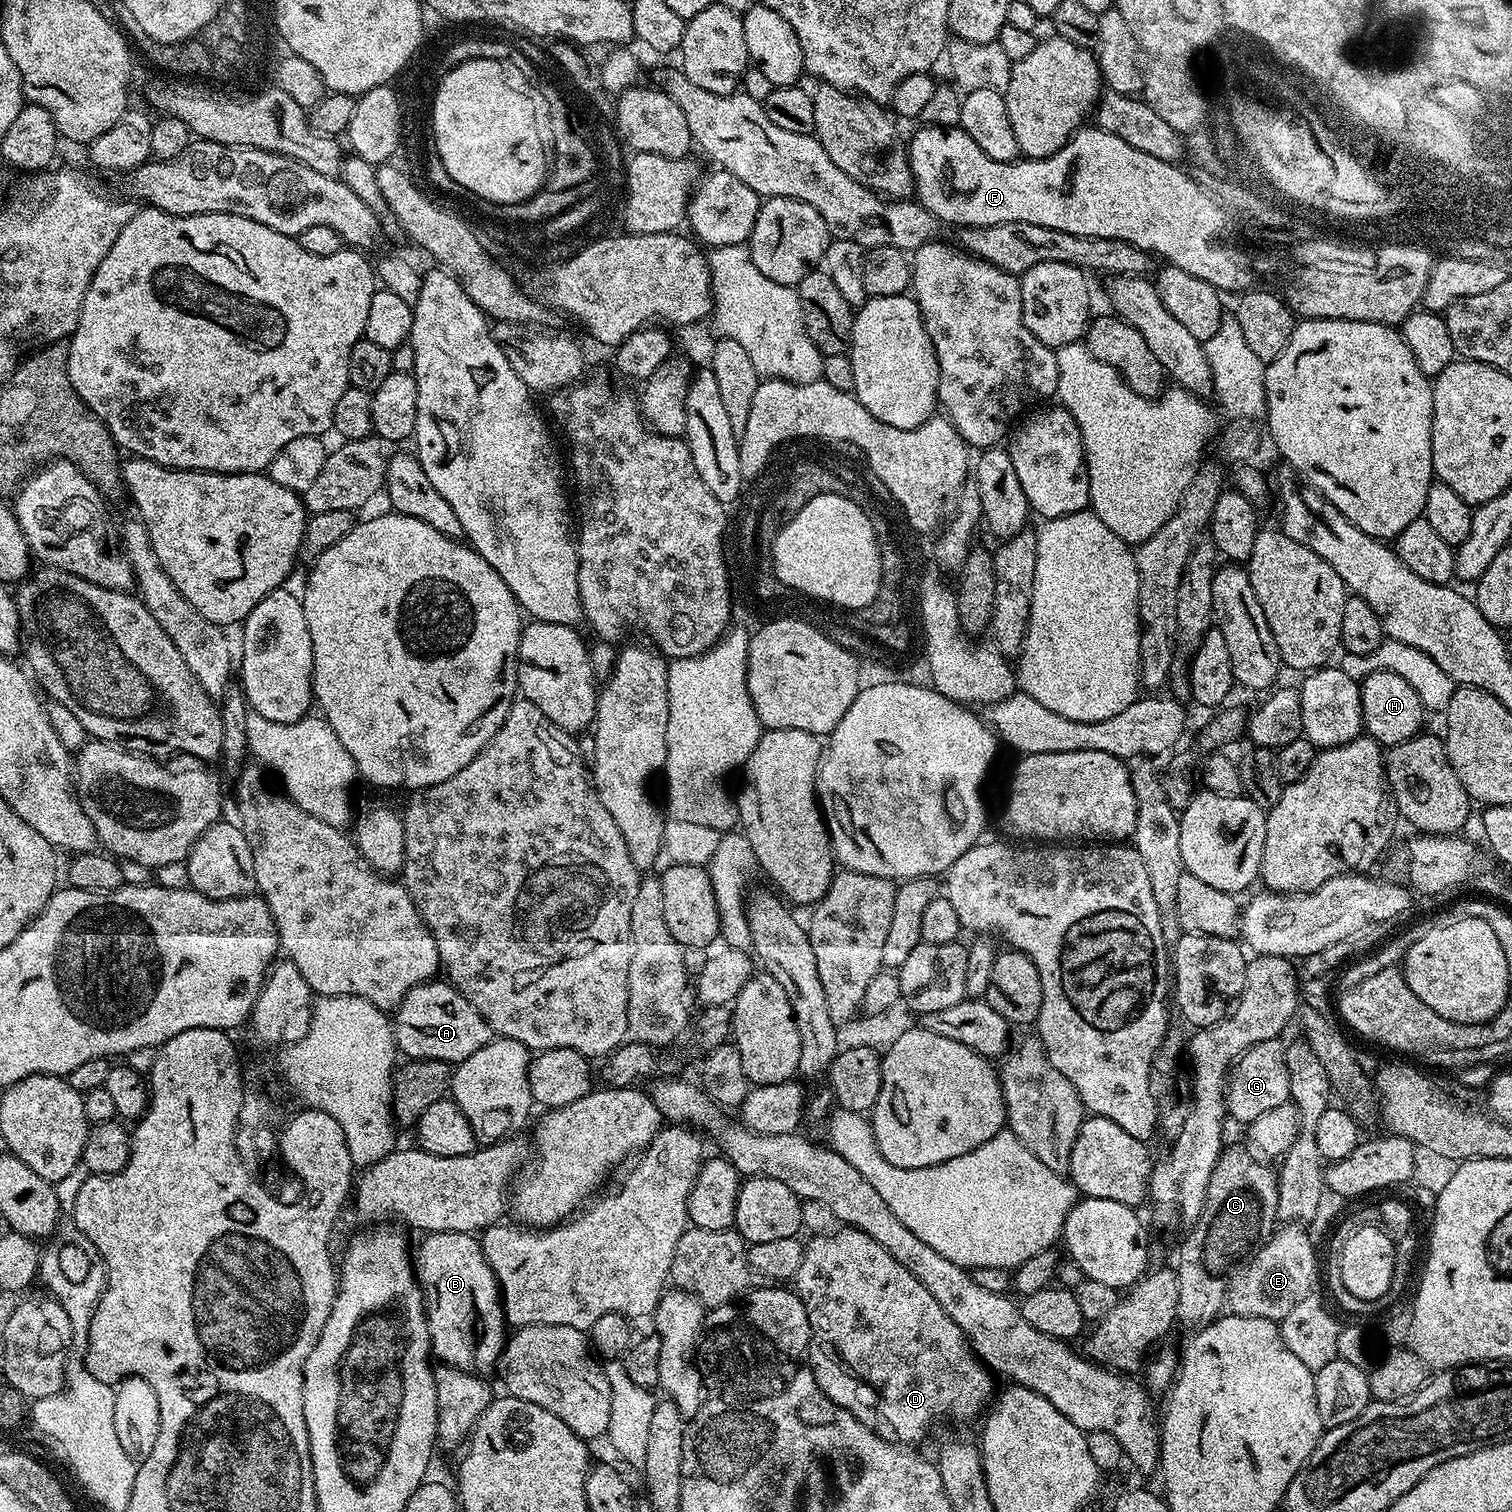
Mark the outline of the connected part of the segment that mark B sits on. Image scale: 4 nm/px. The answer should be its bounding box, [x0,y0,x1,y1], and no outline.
[414,1232,506,1373]

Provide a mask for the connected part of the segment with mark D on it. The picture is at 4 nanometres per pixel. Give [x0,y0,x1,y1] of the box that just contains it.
[794,1226,993,1446]

